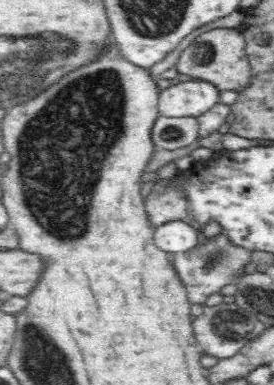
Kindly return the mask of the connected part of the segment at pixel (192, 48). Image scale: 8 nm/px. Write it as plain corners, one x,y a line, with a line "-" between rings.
218,27
198,35
175,63
179,73
213,83
220,91
242,94
251,82
250,64
244,52
244,38
238,28

